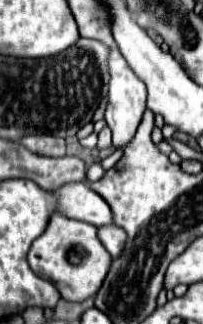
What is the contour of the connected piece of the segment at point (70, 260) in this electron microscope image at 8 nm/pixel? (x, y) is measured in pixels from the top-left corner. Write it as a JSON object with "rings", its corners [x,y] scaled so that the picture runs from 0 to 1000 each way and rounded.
{"rings":[[[266,654],[217,722],[158,747],[138,778],[138,815],[167,833],[167,846],[187,840],[192,855],[266,870],[305,920],[345,932],[404,932],[493,895],[522,840],[552,815],[552,796],[483,741],[473,698]]]}

